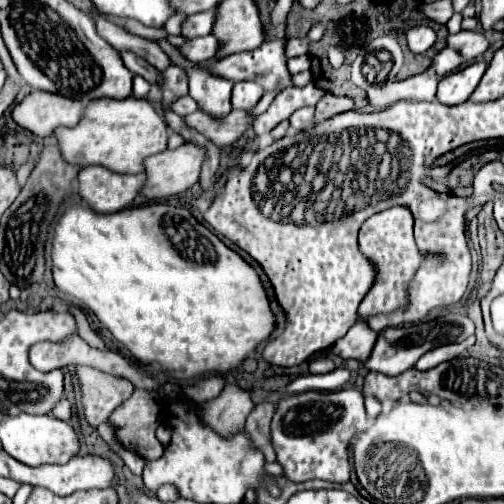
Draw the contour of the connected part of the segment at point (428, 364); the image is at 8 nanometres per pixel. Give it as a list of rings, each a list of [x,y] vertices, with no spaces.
[[[468,342],[438,346],[438,348],[434,348],[434,350],[426,352],[426,354],[420,358],[420,360],[416,362],[416,368],[418,368],[418,370],[430,370],[430,368],[434,368],[434,366],[438,366],[438,364],[446,362],[446,360],[452,360],[454,356],[462,354],[462,352],[468,348],[466,344],[468,344]]]

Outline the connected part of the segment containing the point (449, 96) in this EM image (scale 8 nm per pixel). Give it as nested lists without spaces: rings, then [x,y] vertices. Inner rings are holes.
[[[474,62],[462,70],[452,72],[450,76],[444,76],[438,82],[438,96],[436,96],[438,102],[448,106],[466,102],[470,94],[476,90],[484,72],[486,72],[486,62]]]

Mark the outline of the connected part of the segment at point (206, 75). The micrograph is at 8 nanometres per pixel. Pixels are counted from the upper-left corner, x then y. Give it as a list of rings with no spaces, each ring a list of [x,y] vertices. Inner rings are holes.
[[[166,39],[157,40],[159,46],[170,56],[170,60],[188,70],[190,76],[190,96],[198,102],[198,108],[206,114],[214,114],[218,118],[230,114],[230,92],[234,82],[212,76],[208,68],[196,68],[196,64],[186,62]]]

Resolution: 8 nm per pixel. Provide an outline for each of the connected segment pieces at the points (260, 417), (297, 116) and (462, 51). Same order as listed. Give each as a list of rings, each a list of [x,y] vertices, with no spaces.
[[[260,402],[254,406],[254,410],[248,414],[246,420],[246,432],[250,434],[254,446],[264,452],[264,458],[268,462],[276,460],[274,448],[270,444],[270,420],[274,414],[274,404],[272,402]]]
[[[312,106],[300,108],[288,120],[290,120],[290,128],[294,128],[298,132],[306,130],[306,128],[312,128],[314,126],[314,108]]]
[[[460,30],[458,34],[448,36],[446,42],[448,48],[454,48],[464,60],[474,60],[482,56],[490,46],[482,32],[470,32],[470,30]]]

